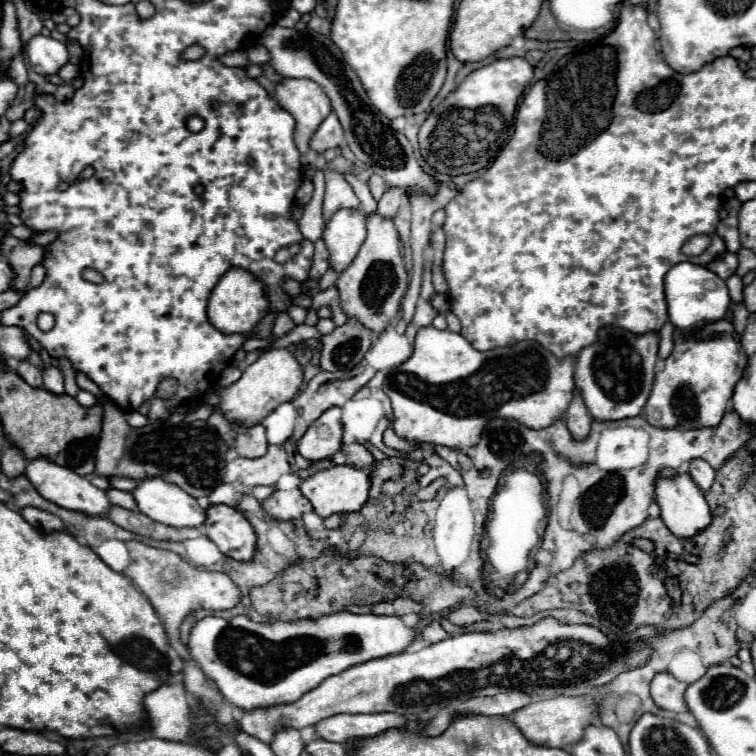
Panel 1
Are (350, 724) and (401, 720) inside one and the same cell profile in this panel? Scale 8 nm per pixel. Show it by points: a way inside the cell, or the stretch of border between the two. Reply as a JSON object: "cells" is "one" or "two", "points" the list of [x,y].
{"cells":"one","points":[[375,722]]}

